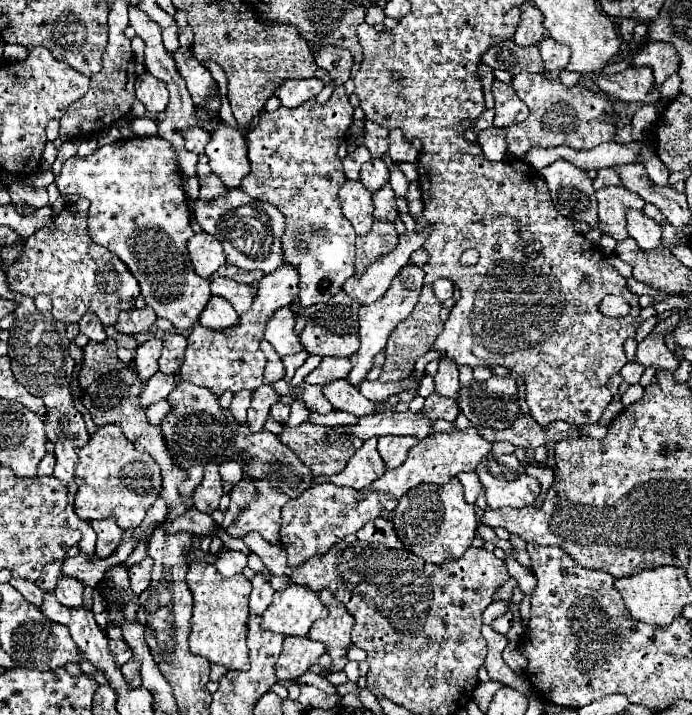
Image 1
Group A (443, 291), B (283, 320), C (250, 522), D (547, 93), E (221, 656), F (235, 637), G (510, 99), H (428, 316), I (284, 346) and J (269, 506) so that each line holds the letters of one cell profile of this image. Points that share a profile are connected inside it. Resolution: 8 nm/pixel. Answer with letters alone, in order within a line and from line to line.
A
B I
C J
D
E F
G
H

